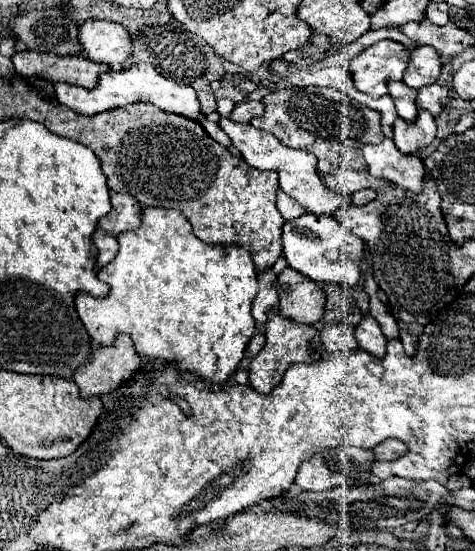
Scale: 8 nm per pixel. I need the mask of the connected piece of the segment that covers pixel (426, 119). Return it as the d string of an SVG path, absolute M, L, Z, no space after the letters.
M420 109L418 117L410 123L402 121L400 117L394 121L394 143L402 153L418 153L428 143L432 143L434 135L434 117L430 113L424 113L424 109Z

